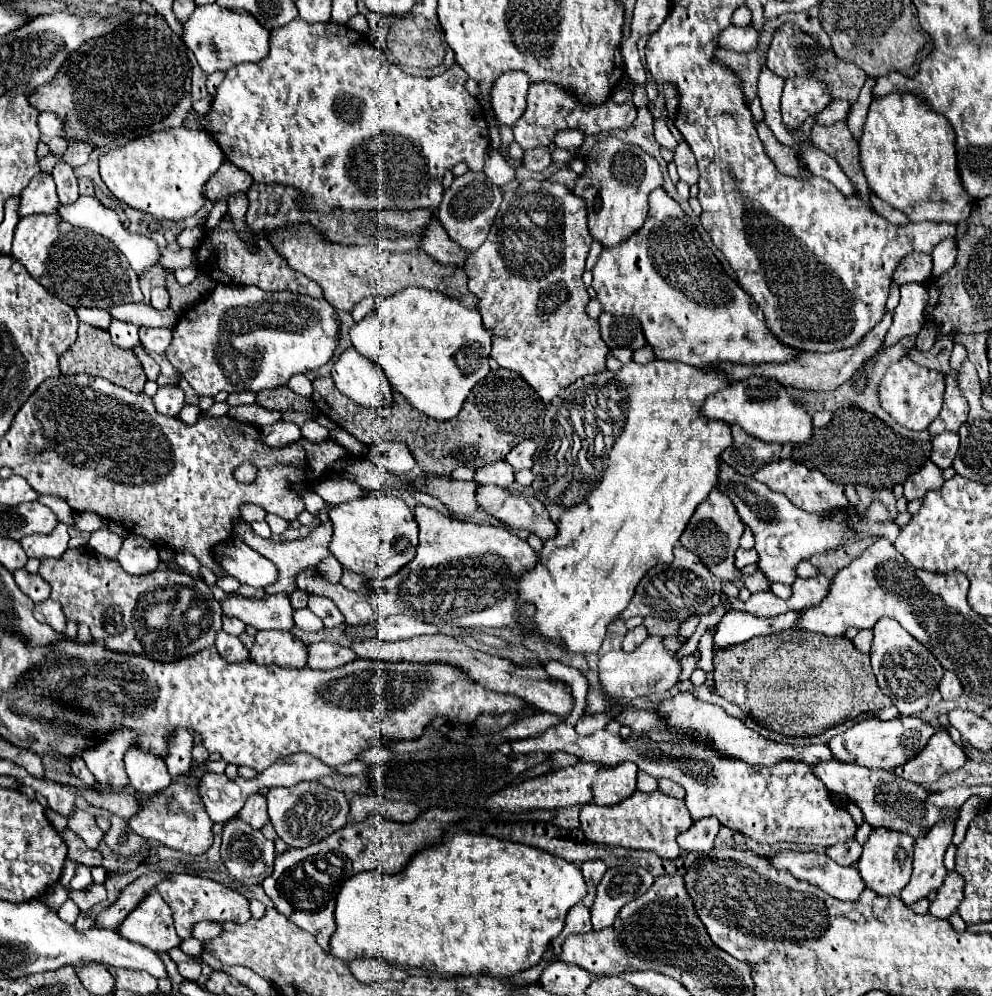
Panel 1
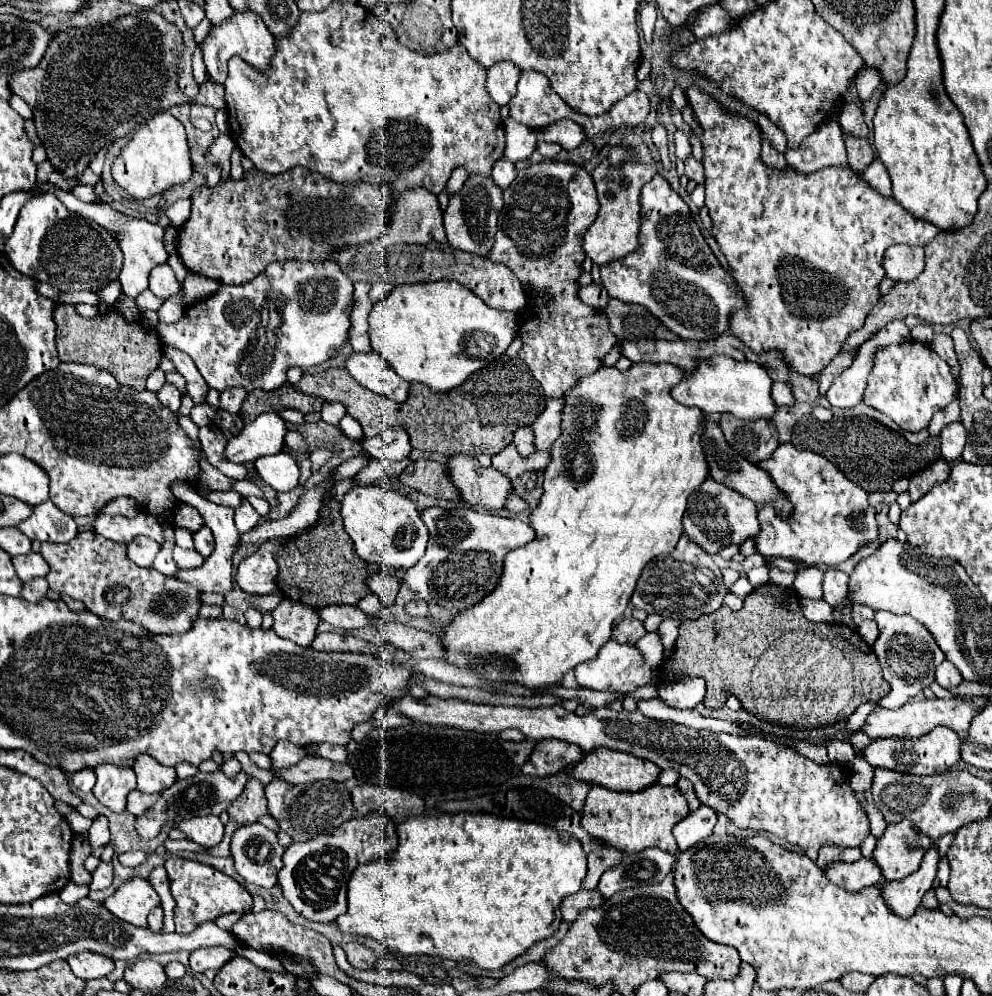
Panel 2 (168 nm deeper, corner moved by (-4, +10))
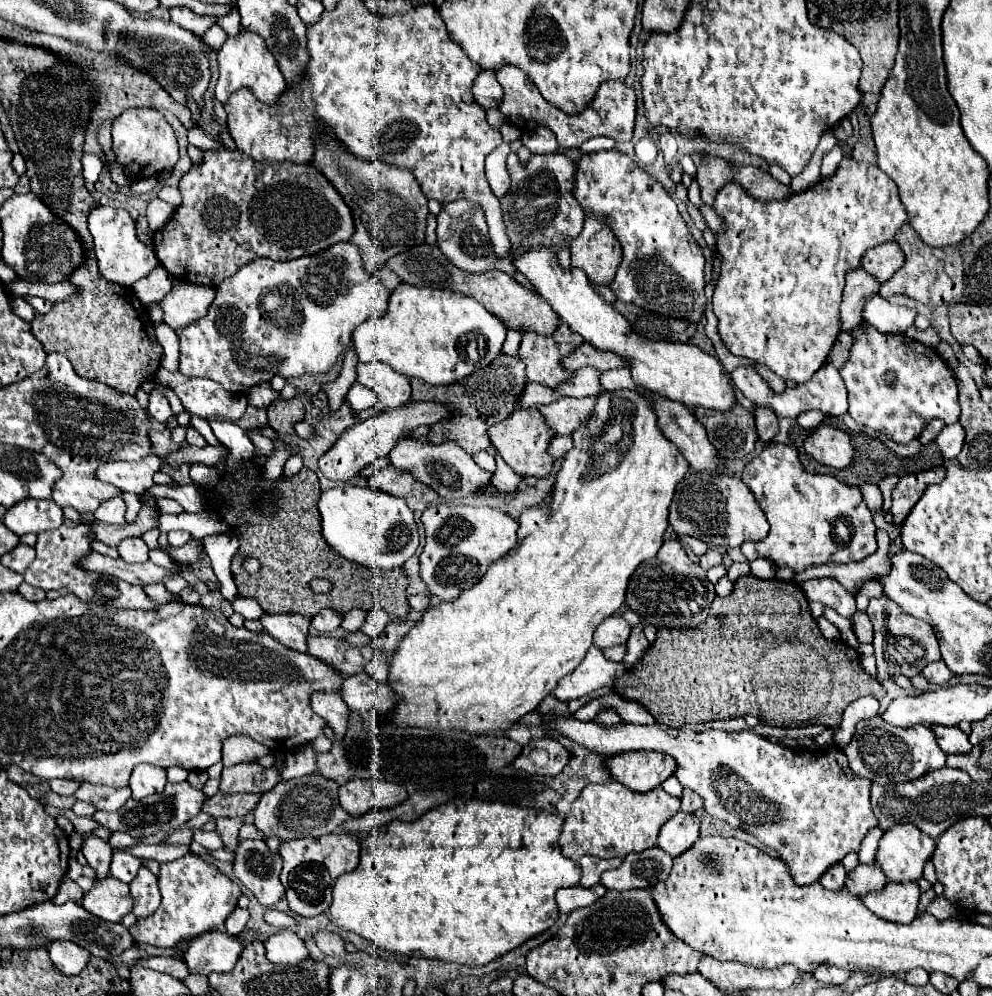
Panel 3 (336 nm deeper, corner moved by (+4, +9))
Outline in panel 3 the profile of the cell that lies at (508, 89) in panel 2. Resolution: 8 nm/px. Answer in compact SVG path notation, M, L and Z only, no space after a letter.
M481 71L477 75L477 79L473 81L473 97L483 109L491 109L501 103L503 91L501 91L501 85L497 83L493 71Z

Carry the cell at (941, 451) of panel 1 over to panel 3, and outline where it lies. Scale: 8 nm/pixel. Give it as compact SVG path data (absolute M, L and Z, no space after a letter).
M959 423L943 427L941 433L937 435L937 445L943 451L943 457L945 459L955 459L961 453L963 439L965 439L965 431Z

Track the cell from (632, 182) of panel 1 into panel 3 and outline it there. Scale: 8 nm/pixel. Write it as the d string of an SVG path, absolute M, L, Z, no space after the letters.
M587 217L579 237L571 241L571 265L583 269L593 285L609 285L621 263L617 237L599 219Z

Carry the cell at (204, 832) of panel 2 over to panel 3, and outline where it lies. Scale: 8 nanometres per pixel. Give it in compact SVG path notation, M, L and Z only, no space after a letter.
M197 829L197 831L193 833L193 839L195 839L197 843L201 843L203 847L211 849L211 851L223 847L223 841L221 841L221 837L219 837L217 831L203 831L203 829Z

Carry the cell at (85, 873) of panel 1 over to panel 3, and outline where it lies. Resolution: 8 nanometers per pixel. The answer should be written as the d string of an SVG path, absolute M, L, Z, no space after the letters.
M71 859L71 861L69 861L69 871L67 871L67 877L71 877L71 879L75 881L75 879L77 879L77 877L81 877L81 875L95 879L95 871L93 871L89 865L79 865L75 859Z

